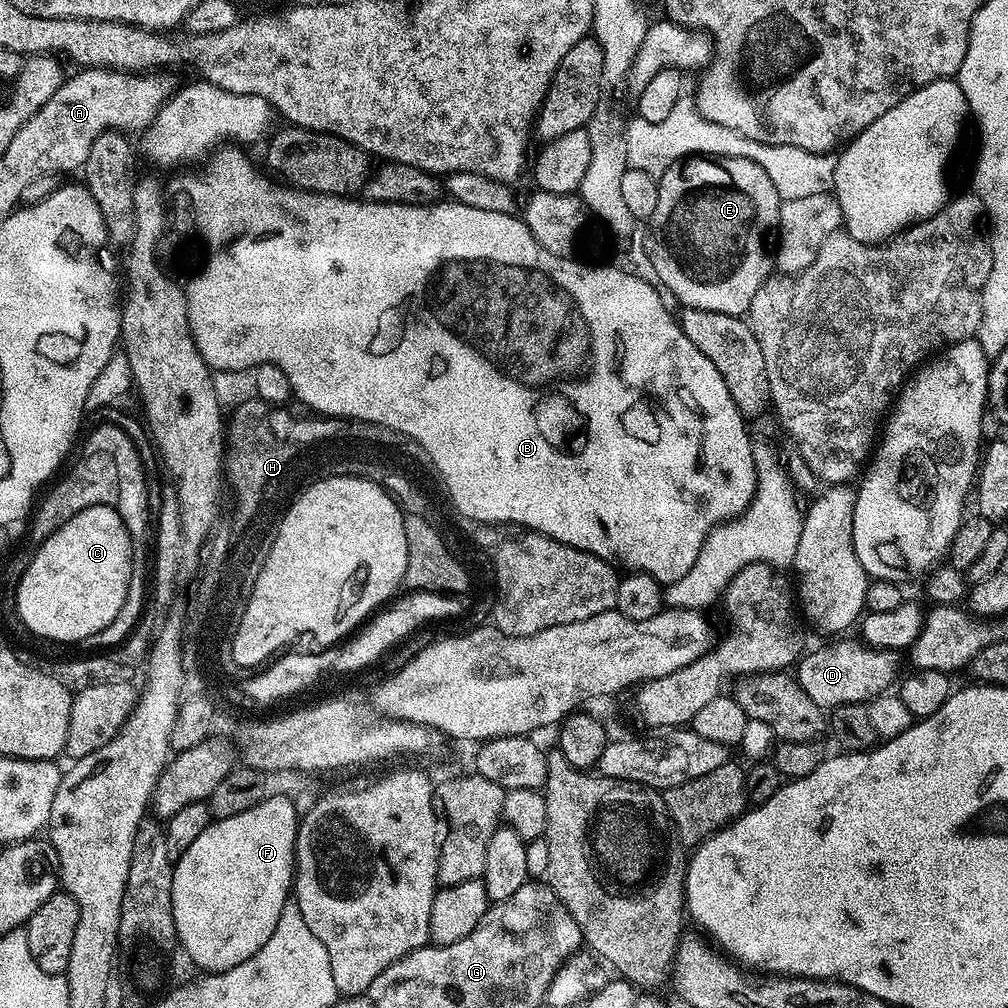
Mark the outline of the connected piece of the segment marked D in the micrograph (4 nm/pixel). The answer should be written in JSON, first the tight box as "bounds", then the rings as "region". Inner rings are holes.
{"bounds":[794,638,900,710],"region":[[[840,638],[837,644],[816,648],[800,657],[794,668],[794,677],[820,708],[831,710],[839,704],[862,704],[889,691],[897,683],[896,671],[900,668],[900,656],[895,652],[881,652],[863,643]]]}

